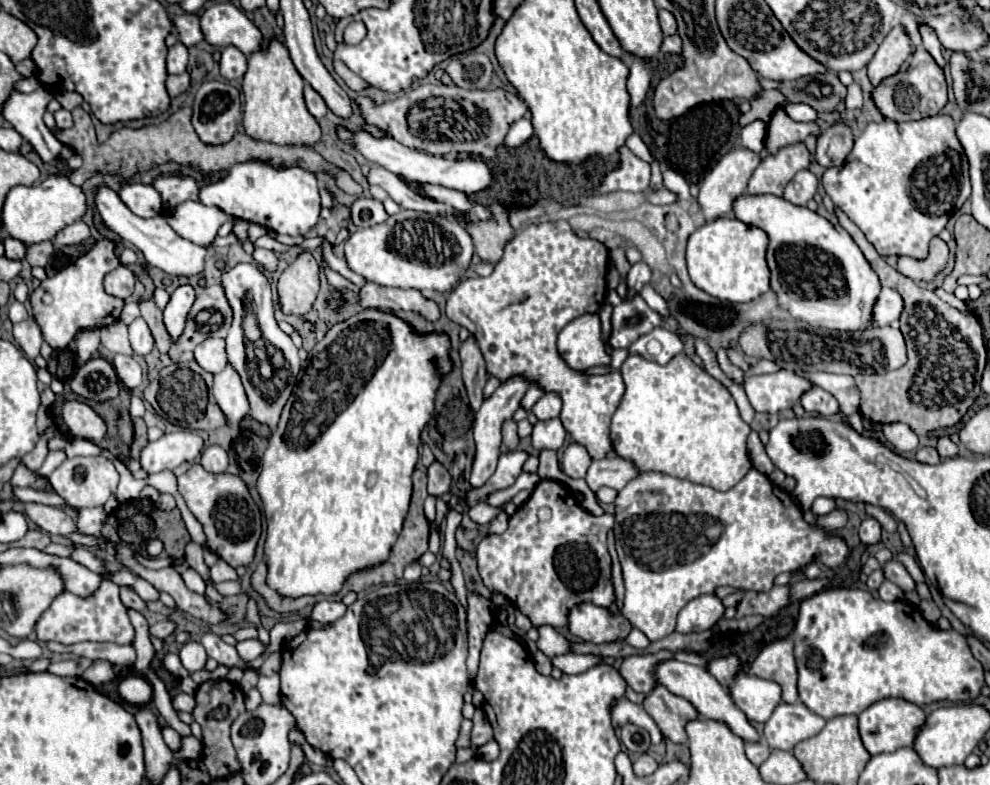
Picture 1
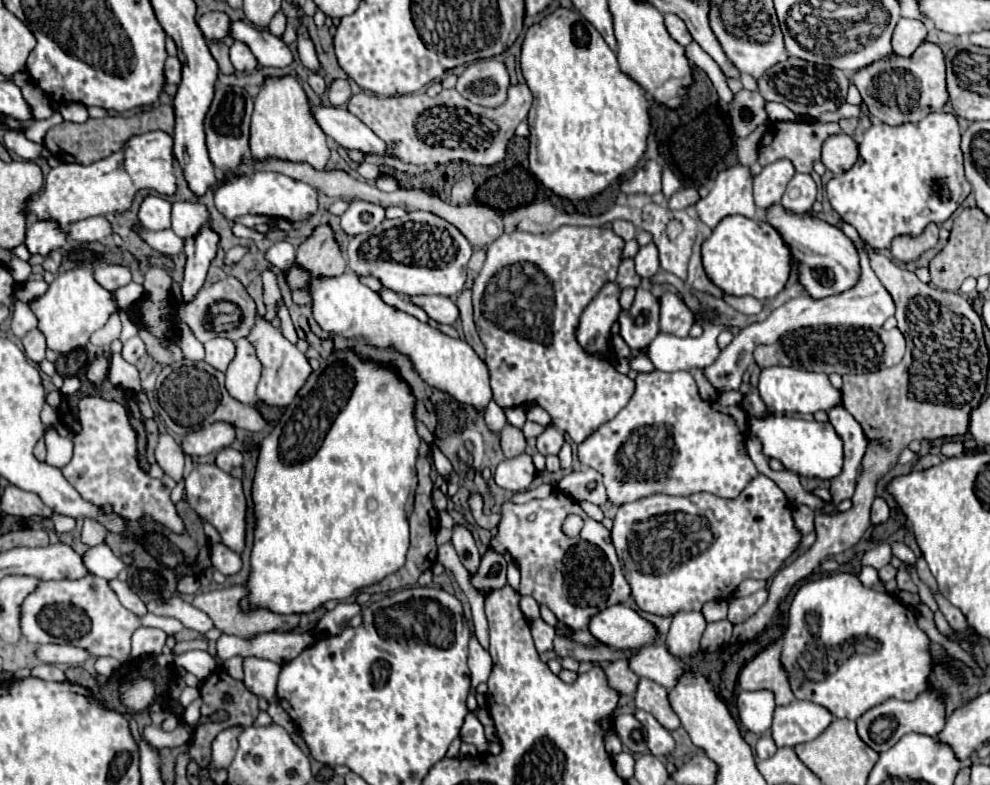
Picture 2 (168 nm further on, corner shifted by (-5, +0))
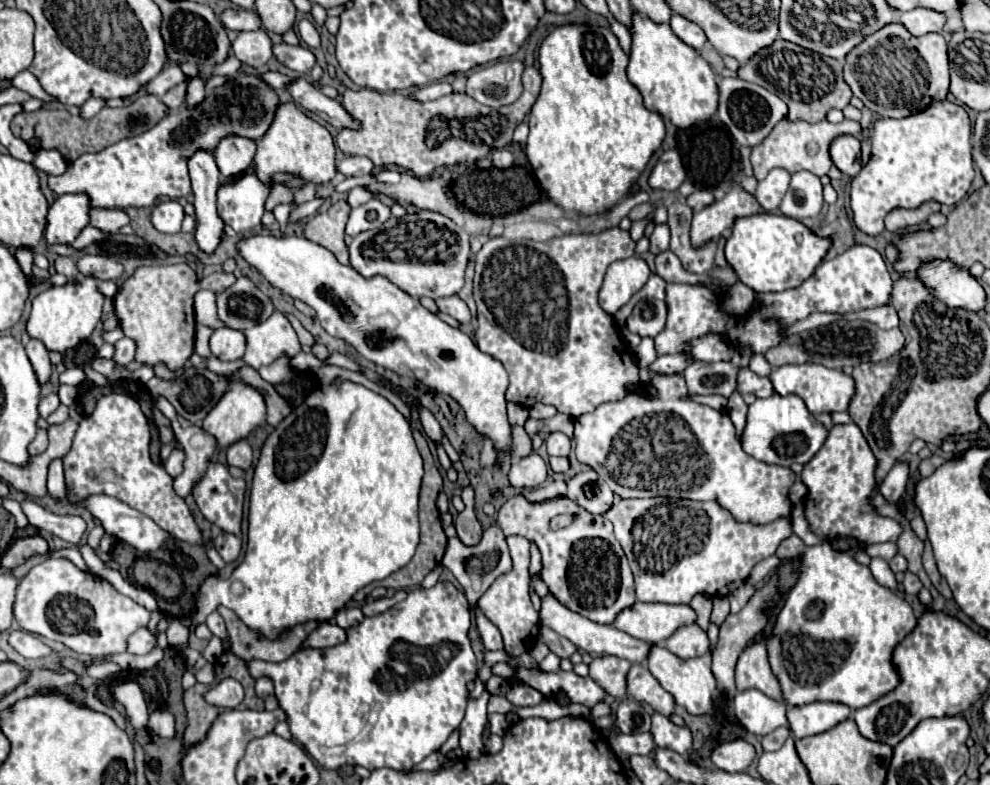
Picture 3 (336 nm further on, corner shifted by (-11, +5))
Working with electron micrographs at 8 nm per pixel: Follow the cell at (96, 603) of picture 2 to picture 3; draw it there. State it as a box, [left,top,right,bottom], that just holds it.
[13,557,151,657]

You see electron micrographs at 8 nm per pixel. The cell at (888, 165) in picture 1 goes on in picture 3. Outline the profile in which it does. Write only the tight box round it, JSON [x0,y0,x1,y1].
[851,101,973,235]

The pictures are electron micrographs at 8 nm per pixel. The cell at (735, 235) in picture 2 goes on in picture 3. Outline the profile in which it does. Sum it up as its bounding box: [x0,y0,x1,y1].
[725,213,829,293]

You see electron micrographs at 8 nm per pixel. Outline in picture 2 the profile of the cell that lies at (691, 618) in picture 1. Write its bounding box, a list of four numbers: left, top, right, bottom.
[665,610,707,658]

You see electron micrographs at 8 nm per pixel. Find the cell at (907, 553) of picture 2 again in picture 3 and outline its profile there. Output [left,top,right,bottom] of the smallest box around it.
[801,423,901,545]

